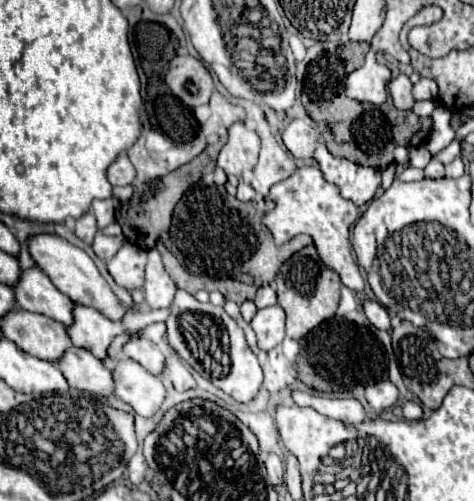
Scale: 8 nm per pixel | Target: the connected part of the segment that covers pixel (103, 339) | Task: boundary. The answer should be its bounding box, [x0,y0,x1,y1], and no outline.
[69,305,151,363]

